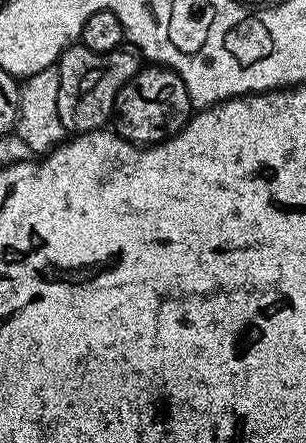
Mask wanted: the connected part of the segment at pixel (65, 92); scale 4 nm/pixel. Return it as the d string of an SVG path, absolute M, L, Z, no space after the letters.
M82 45L66 47L59 55L57 64L60 77L57 114L65 131L82 133L106 128L115 109L117 93L138 73L140 66L140 56L131 49L93 53Z

